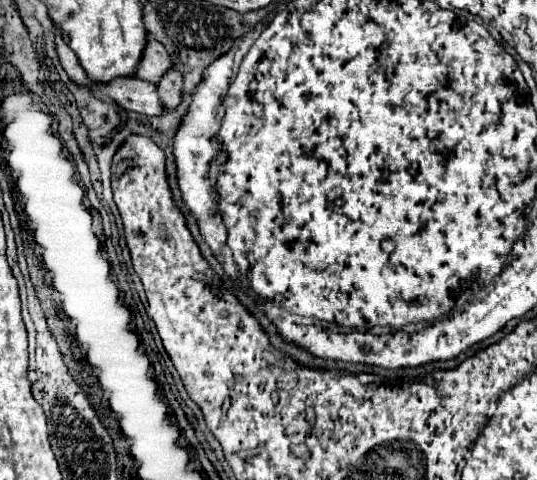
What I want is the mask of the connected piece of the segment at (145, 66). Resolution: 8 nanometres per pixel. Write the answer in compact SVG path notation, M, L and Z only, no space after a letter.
M148 34L144 56L140 58L140 64L136 68L136 78L156 84L168 68L172 68L172 60L166 48L152 34Z

